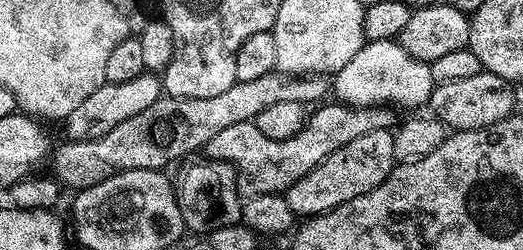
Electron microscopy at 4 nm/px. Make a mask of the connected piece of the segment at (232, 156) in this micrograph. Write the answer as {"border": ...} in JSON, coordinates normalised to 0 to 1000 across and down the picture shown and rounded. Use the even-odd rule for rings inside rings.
{"border":[[[646,400],[635,404],[635,424],[618,416],[608,428],[604,448],[589,452],[587,488],[568,528],[568,544],[553,544],[553,560],[522,560],[516,544],[507,544],[499,512],[491,512],[486,488],[463,488],[446,496],[438,512],[426,516],[417,544],[407,544],[400,576],[392,588],[394,612],[407,632],[424,632],[449,676],[449,696],[457,712],[457,772],[467,796],[480,796],[509,776],[541,776],[558,744],[576,720],[576,704],[591,704],[621,624],[637,624],[644,592],[660,592],[660,576],[683,560],[683,544],[698,544],[698,528],[721,528],[723,520],[748,520],[757,500],[759,468],[746,420],[732,424],[675,424],[658,416]]]}

